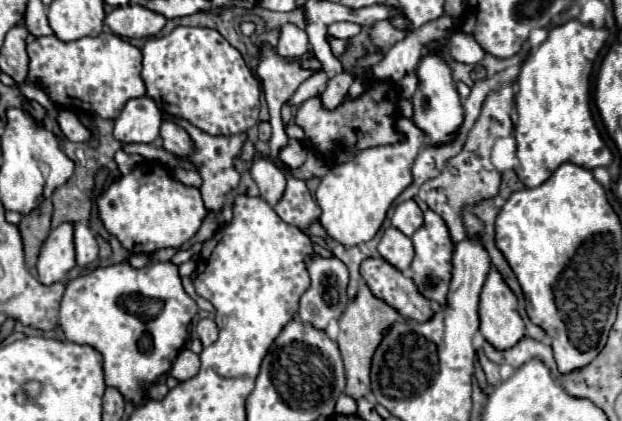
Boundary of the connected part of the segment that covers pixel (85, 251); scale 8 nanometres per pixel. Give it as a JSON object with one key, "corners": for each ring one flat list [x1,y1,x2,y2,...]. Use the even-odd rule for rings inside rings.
{"corners":[[82,223,74,225,74,245,76,245,76,263,80,267,88,267,98,259,98,243,92,231]]}

